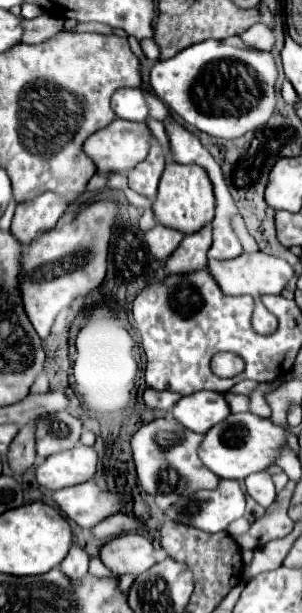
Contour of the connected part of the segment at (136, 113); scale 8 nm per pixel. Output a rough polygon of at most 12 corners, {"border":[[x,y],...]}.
{"border":[[141,89],[115,91],[117,117],[147,121],[149,105]]}

